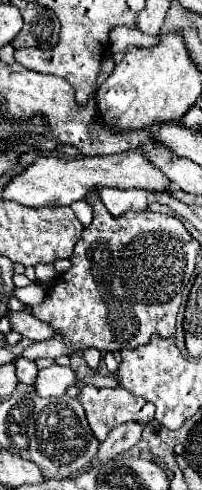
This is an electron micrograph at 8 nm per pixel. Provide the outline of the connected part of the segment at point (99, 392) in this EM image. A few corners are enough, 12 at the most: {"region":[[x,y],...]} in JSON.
{"region":[[84,386],[82,402],[94,436],[154,418],[154,404],[124,388]]}

